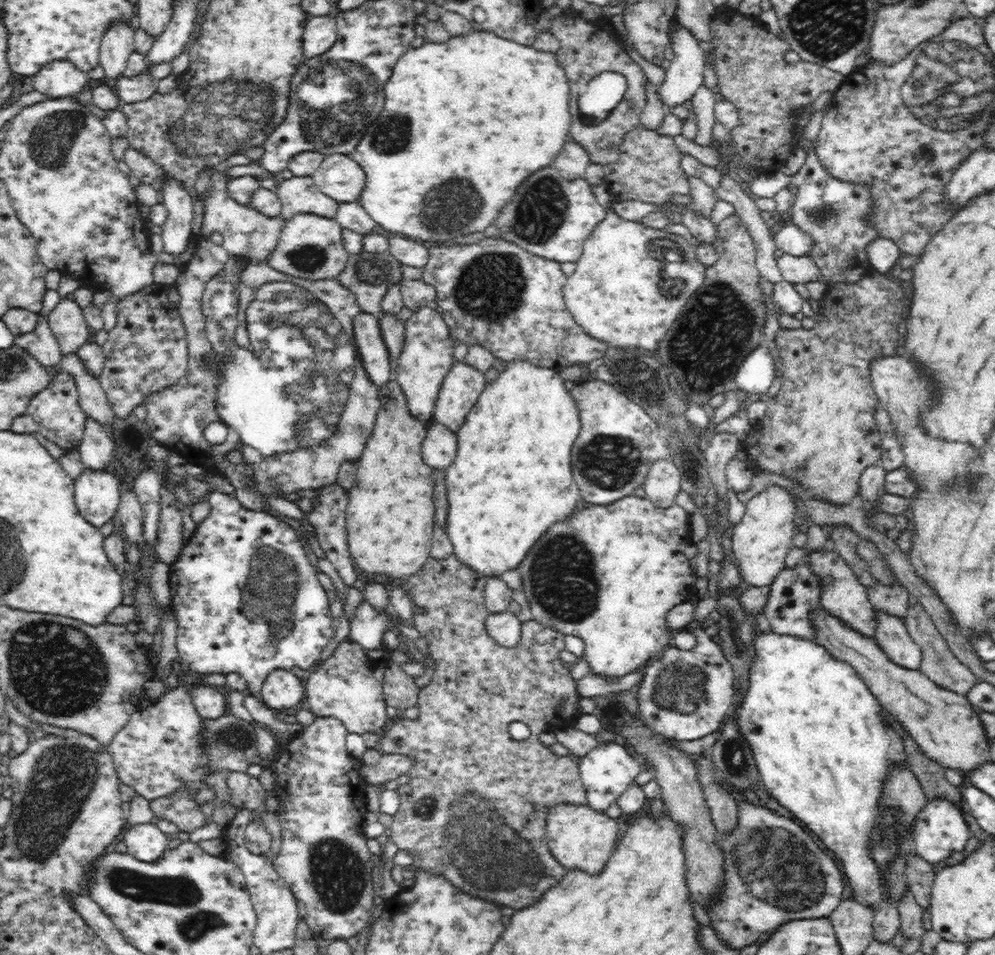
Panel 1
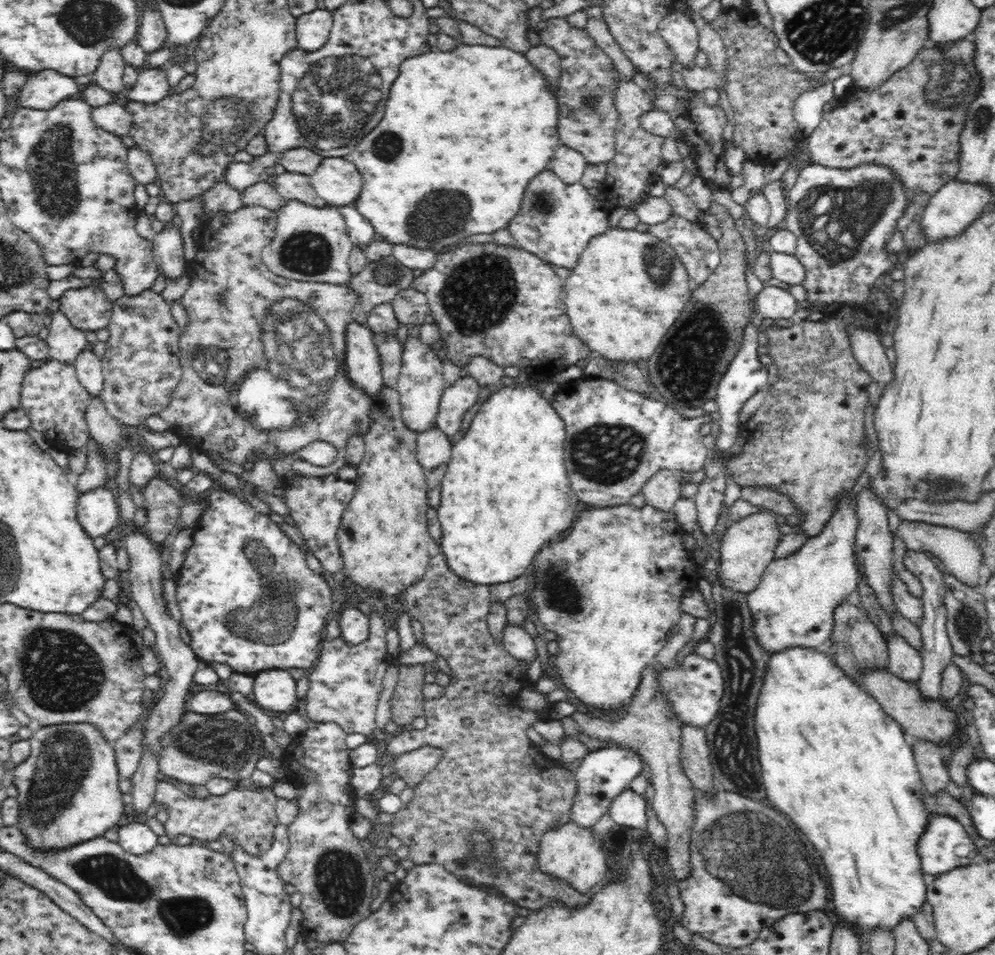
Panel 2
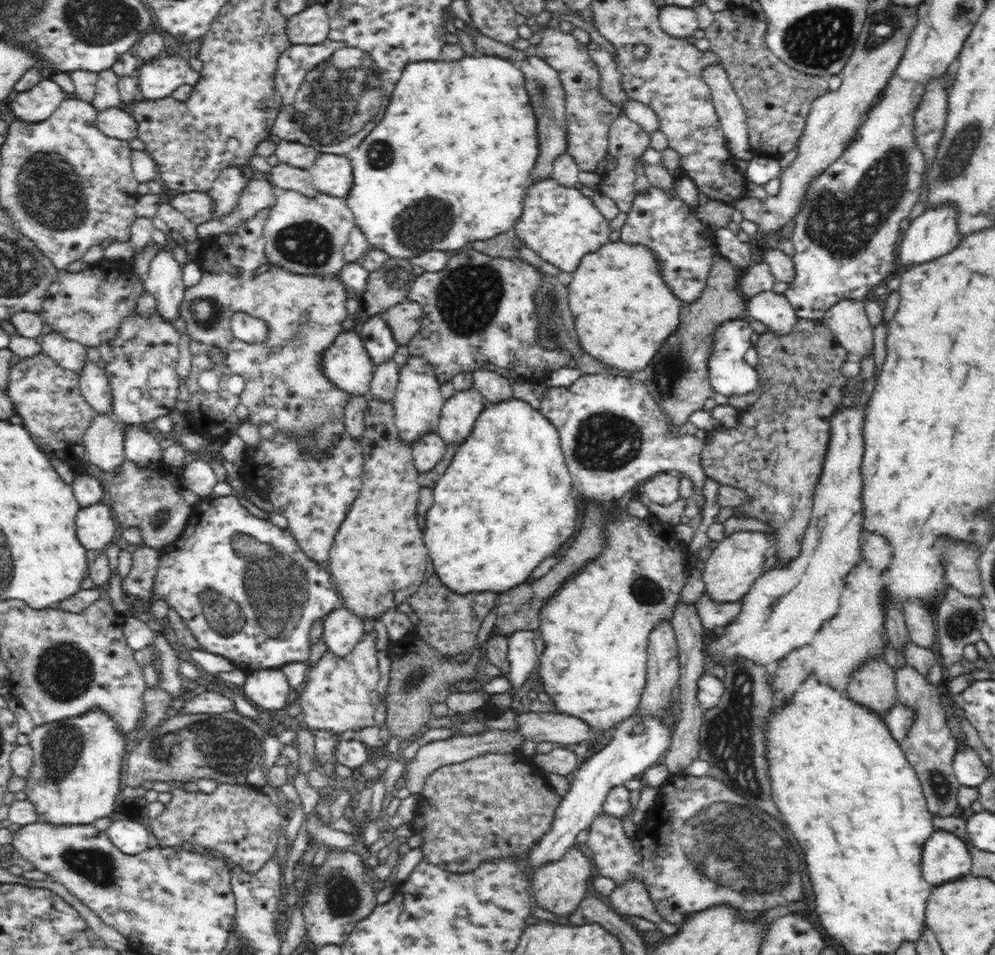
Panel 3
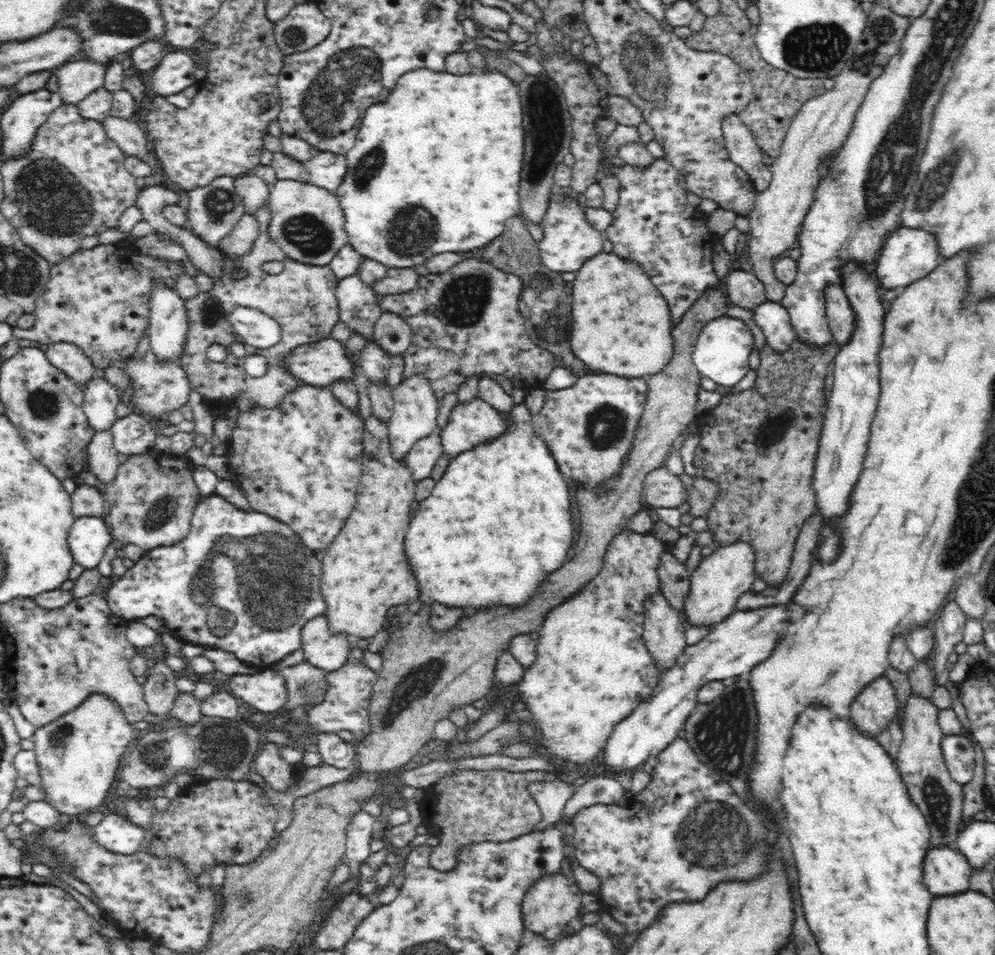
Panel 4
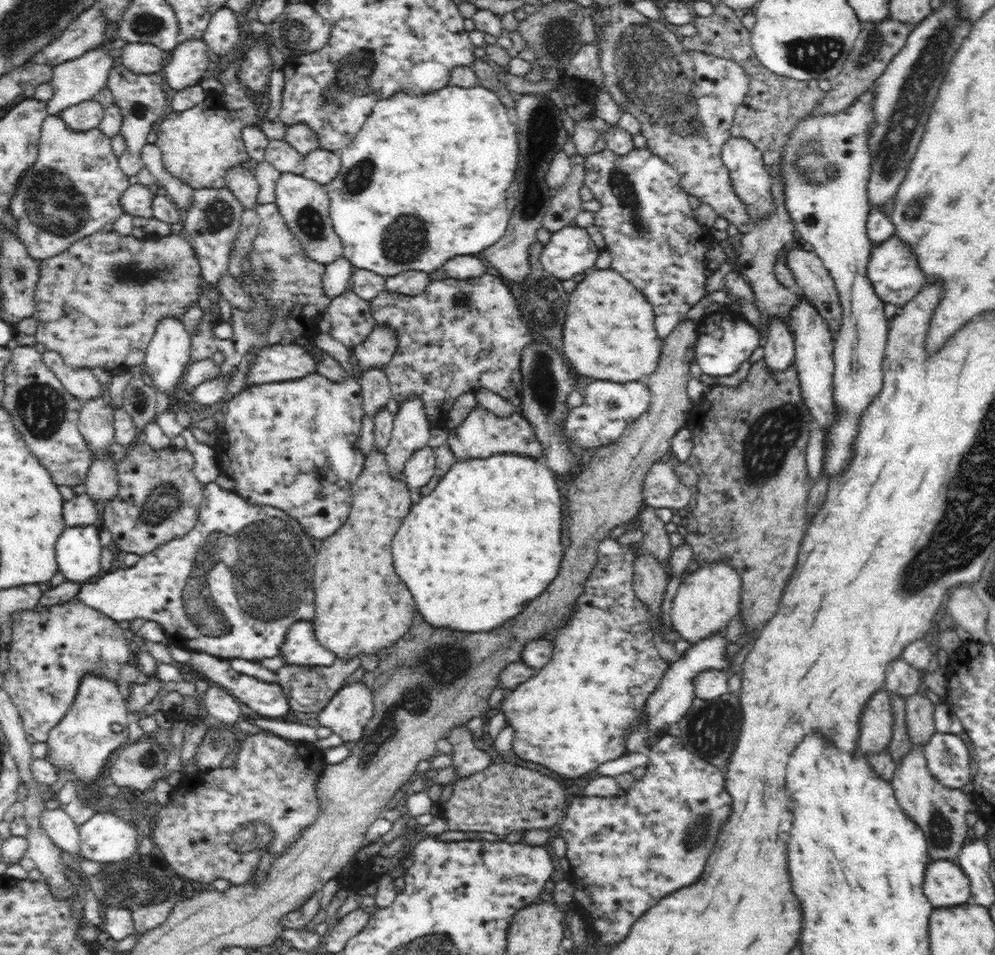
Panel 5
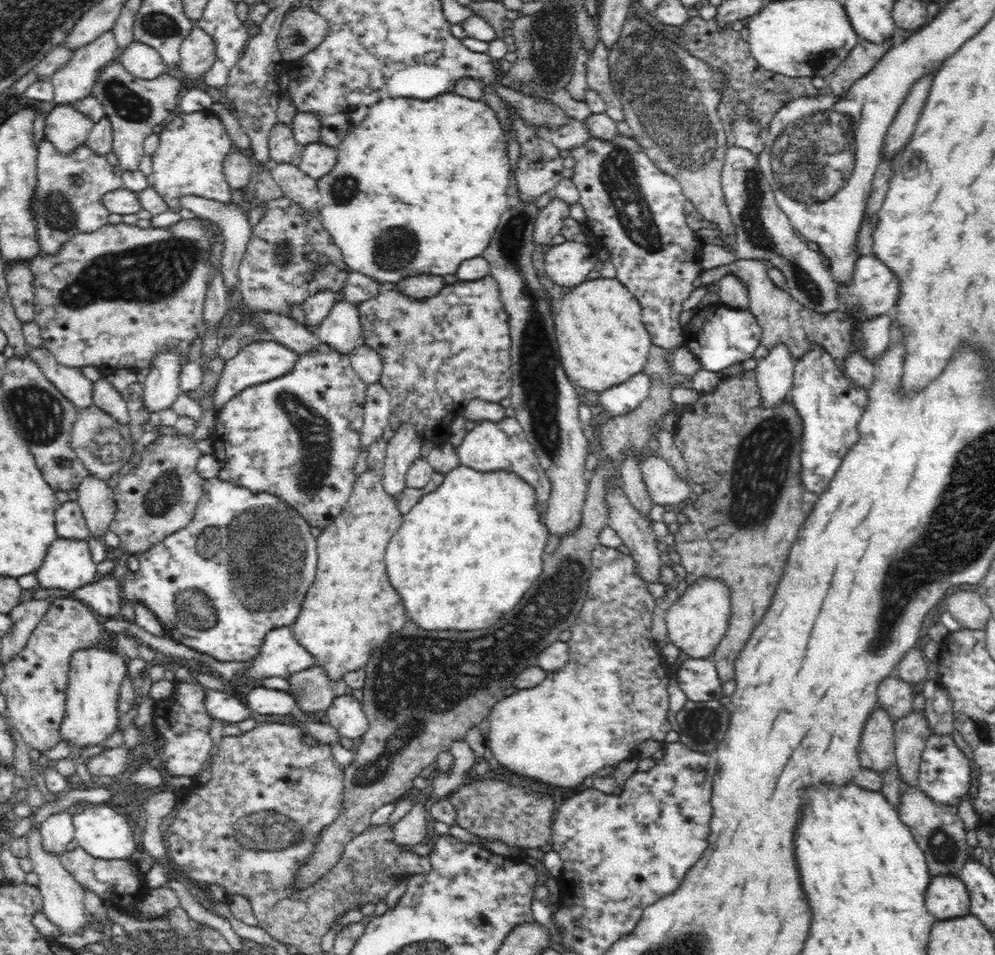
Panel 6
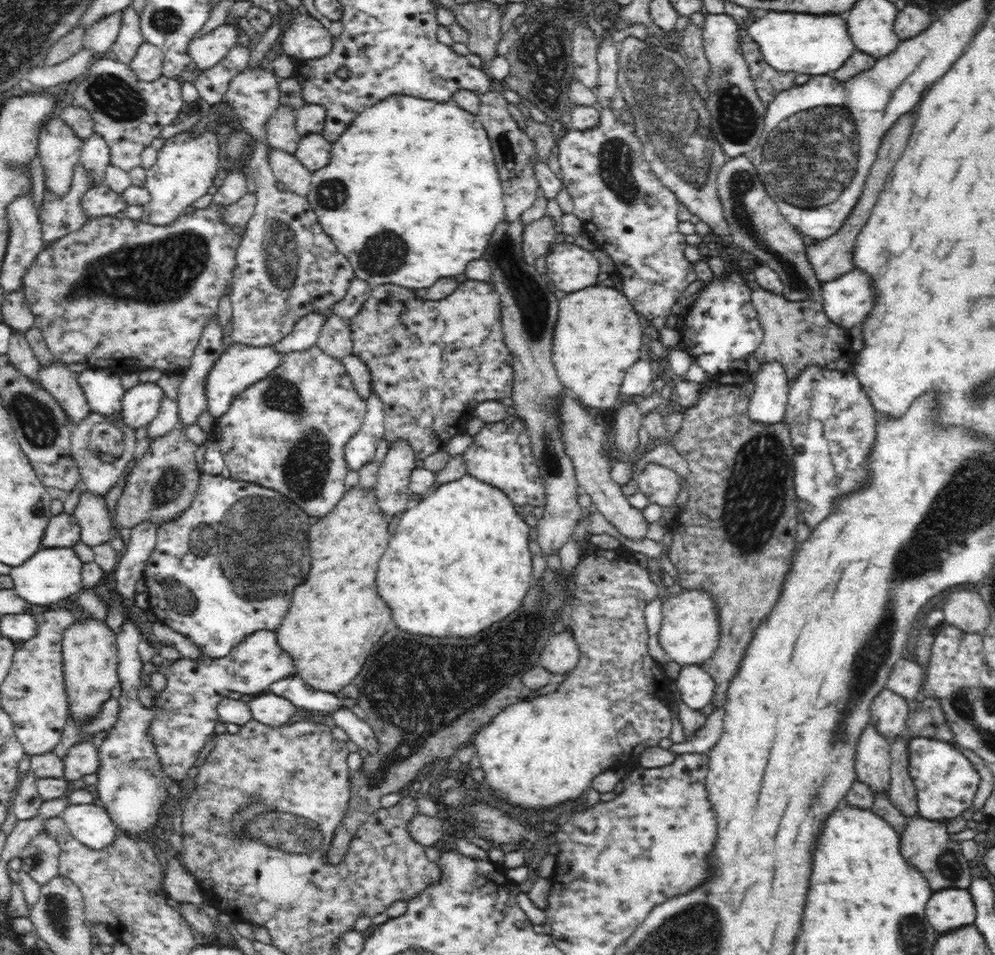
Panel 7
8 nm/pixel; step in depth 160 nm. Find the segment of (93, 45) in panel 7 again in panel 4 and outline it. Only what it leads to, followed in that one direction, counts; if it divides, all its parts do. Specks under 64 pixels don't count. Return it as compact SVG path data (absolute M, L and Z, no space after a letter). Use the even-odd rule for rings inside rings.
M77 57L52 71L57 78L57 93L63 104L78 104L98 88L102 88L110 64Z

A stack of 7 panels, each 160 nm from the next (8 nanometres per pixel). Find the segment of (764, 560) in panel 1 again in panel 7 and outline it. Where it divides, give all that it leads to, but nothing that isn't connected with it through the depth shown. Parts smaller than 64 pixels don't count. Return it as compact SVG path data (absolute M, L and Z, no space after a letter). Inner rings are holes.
M683 590L675 596L669 595L663 599L662 626L658 633L661 644L669 660L684 665L705 665L708 659L714 659L719 643L719 614L711 594L706 590Z

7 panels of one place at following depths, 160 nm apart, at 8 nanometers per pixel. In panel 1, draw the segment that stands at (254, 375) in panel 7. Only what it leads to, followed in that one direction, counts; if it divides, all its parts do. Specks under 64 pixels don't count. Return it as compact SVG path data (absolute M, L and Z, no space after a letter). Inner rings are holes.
M362 313L354 318L355 350L362 360L368 379L378 388L393 380L393 365L380 329L378 316Z

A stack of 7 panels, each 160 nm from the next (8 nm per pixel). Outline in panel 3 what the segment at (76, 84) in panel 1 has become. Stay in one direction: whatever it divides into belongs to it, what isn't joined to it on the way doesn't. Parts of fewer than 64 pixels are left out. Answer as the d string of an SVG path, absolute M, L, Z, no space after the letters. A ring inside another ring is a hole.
M46 73L34 88L13 94L9 106L15 118L24 122L40 122L46 120L68 97Z

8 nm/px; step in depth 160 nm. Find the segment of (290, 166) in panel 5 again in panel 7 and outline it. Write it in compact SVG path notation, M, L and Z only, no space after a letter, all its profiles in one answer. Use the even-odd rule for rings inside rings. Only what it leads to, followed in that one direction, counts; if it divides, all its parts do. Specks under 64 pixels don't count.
M280 103L265 124L269 146L293 155L303 137L295 125L295 111L292 107Z

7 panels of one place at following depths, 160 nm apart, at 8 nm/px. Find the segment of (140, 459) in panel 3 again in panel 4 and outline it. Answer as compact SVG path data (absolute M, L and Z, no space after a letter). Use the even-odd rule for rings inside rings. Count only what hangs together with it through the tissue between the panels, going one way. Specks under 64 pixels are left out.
M136 413L115 420L110 431L113 445L120 454L141 455L153 448L156 433L150 424Z

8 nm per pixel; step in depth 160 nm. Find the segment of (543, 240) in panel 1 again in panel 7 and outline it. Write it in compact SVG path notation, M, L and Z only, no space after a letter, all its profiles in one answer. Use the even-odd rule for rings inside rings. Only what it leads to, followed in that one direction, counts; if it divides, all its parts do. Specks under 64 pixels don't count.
M574 243L554 244L545 258L545 277L553 289L572 293L598 284L600 266L592 251Z

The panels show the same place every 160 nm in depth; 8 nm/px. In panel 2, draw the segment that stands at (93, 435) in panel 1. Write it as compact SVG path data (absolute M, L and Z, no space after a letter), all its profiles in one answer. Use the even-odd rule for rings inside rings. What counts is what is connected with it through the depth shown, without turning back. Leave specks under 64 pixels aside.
M91 438L86 442L85 450L88 453L88 464L84 472L78 476L75 486L81 494L105 486L107 482L105 466L108 462L105 462L103 454L99 452L97 444Z

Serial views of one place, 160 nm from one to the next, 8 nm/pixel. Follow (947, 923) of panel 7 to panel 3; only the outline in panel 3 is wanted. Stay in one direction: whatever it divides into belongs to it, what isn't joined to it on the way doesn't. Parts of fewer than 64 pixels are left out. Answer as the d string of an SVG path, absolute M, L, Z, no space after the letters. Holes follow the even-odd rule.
M936 829L923 846L922 877L933 886L971 875L972 864L966 843L954 833Z

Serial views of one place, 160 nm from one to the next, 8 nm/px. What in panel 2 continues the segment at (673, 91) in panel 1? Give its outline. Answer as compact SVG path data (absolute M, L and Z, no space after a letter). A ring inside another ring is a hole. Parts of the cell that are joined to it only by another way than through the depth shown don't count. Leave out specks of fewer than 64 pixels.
M670 11L659 22L659 34L676 55L676 61L690 68L700 50L699 34L694 21L682 11Z

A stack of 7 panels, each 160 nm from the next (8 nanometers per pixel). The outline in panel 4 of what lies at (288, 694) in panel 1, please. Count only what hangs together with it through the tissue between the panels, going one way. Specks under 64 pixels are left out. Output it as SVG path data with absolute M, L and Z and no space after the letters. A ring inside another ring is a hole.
M270 668L254 674L231 675L228 688L234 696L242 698L259 712L277 712L287 701L284 677Z

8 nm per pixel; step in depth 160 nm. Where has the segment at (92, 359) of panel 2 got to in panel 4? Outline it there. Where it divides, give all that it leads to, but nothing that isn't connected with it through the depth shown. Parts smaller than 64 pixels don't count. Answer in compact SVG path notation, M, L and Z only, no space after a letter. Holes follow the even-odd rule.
M94 378L83 392L83 411L90 426L95 432L109 430L116 420L116 406L123 400L121 391L104 378Z

